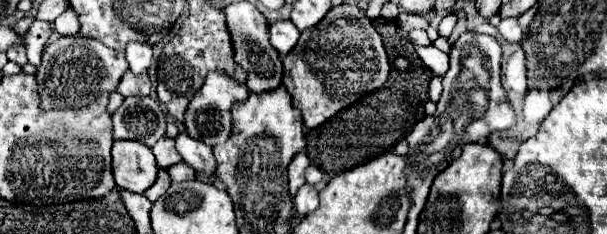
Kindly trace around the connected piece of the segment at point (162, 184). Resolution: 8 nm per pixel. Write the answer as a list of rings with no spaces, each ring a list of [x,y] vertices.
[[[161,169],[159,171],[159,175],[157,175],[157,183],[145,193],[145,197],[151,201],[151,203],[155,203],[167,189],[169,189],[169,185],[171,185],[171,181],[169,181],[169,175]]]

